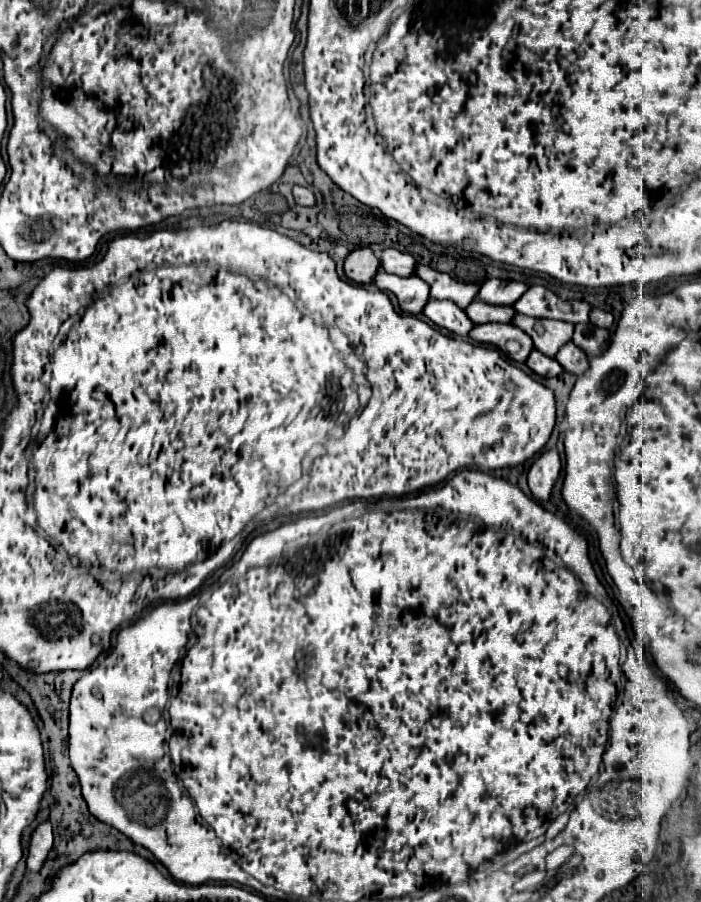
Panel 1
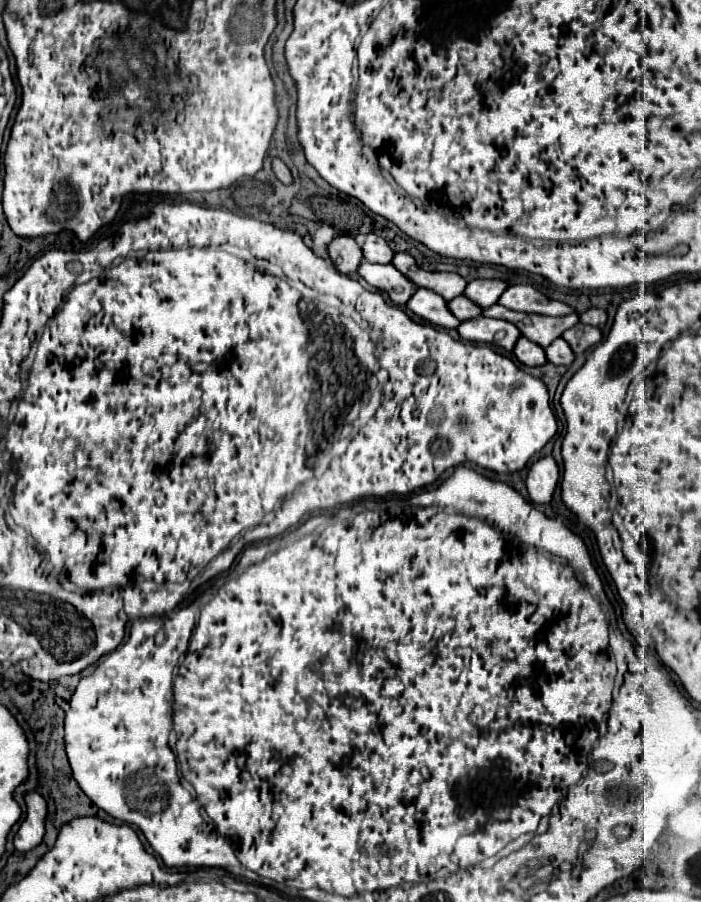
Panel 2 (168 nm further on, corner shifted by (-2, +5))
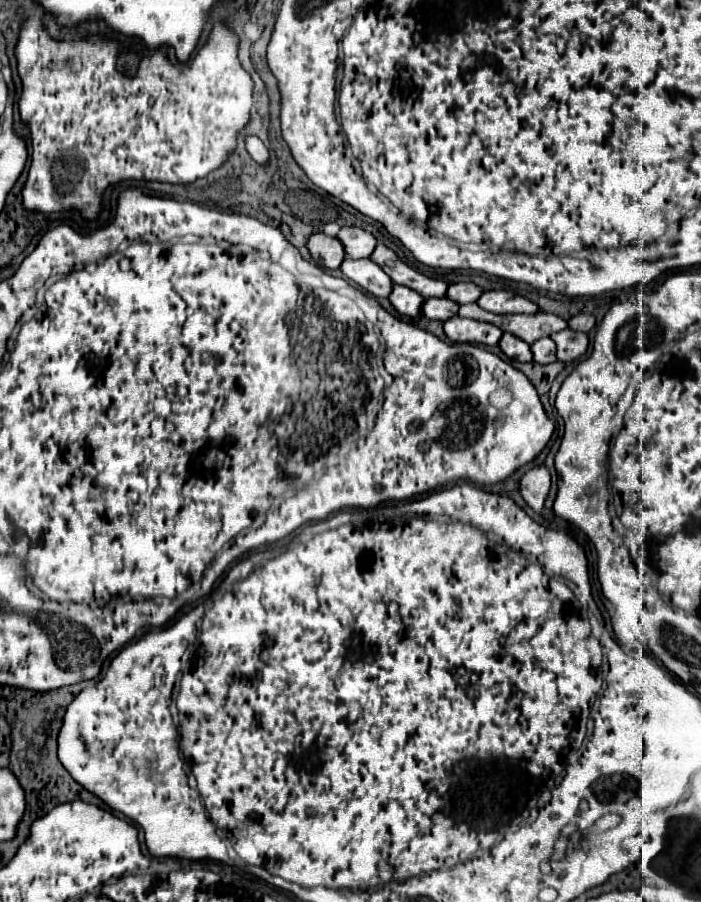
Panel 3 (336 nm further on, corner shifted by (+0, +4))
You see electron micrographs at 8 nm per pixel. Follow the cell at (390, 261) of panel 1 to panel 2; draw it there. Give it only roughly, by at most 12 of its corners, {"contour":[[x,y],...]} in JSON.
{"contour":[[374,233],[362,253],[370,263],[390,263],[394,251]]}

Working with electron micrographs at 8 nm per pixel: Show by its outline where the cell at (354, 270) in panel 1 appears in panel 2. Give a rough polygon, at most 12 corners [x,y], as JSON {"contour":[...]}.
{"contour":[[350,235],[328,243],[328,255],[340,273],[354,273],[362,249]]}

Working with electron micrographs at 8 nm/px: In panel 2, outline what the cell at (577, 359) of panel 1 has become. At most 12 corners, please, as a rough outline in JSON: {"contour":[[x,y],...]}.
{"contour":[[562,337],[544,349],[548,363],[566,365],[574,361],[570,345]]}

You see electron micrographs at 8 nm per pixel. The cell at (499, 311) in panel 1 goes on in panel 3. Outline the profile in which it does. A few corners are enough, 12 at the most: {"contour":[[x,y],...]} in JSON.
{"contour":[[426,298],[422,312],[446,322],[458,316],[460,304],[450,298]]}

